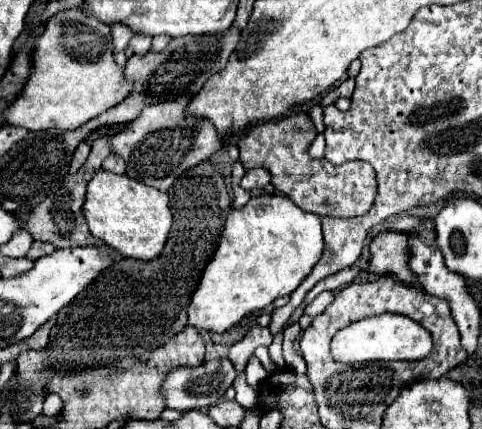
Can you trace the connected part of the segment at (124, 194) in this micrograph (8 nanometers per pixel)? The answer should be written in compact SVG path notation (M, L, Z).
M98 170L94 178L88 182L86 202L82 210L90 232L102 242L106 242L106 246L120 252L124 258L156 258L162 252L172 226L170 200L166 192L130 180L126 174L118 176L106 170Z

